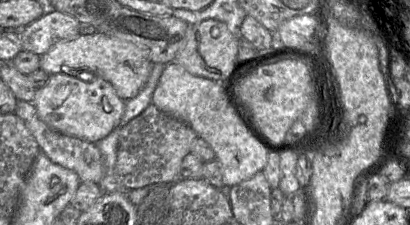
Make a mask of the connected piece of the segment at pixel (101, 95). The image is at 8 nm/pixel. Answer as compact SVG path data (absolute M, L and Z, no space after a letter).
M83 71L79 72L79 75L50 75L47 83L37 89L31 103L36 108L39 118L49 127L90 143L108 136L120 123L125 110L125 101L117 95L109 82Z

